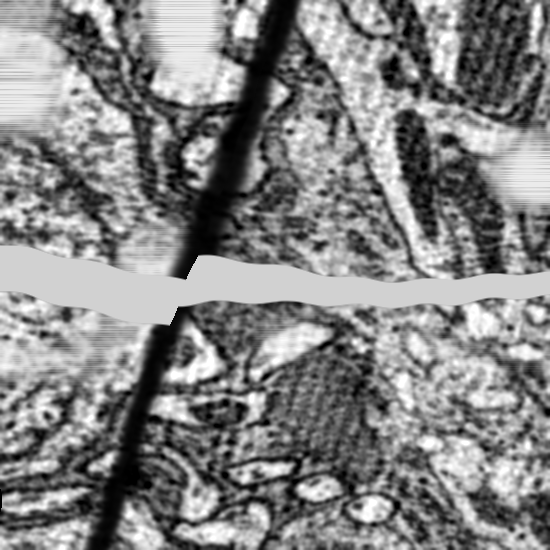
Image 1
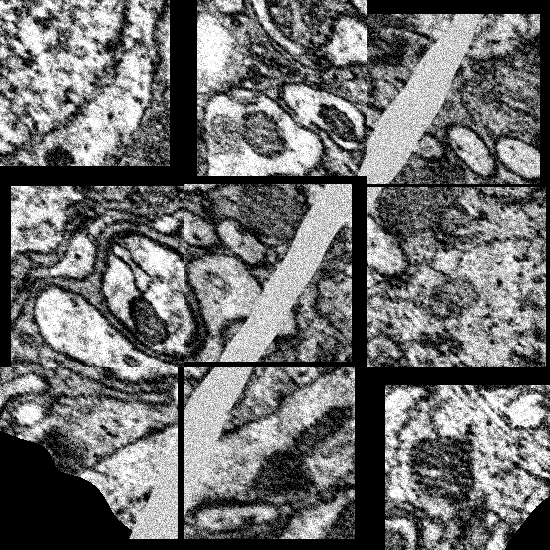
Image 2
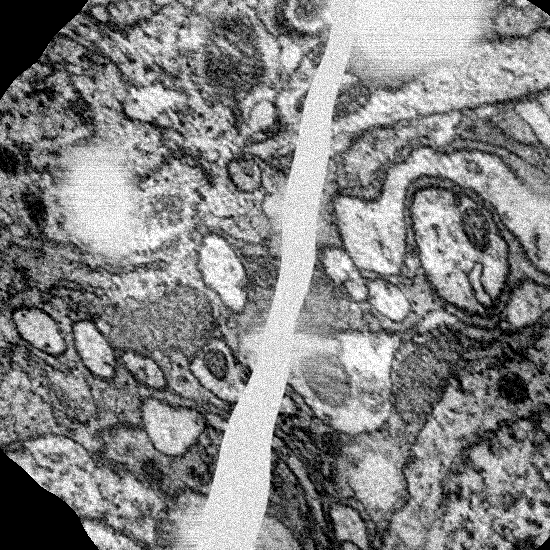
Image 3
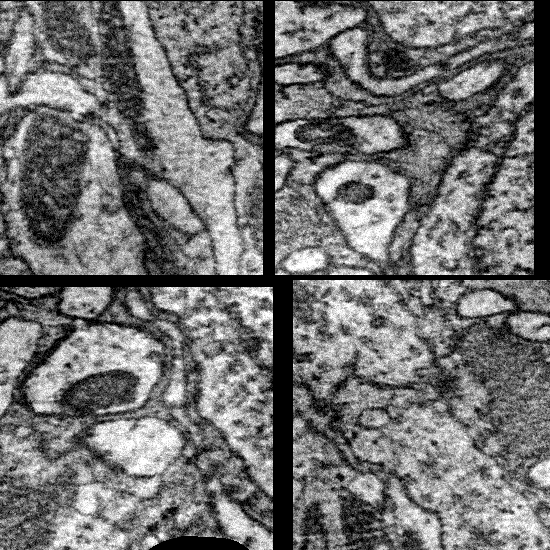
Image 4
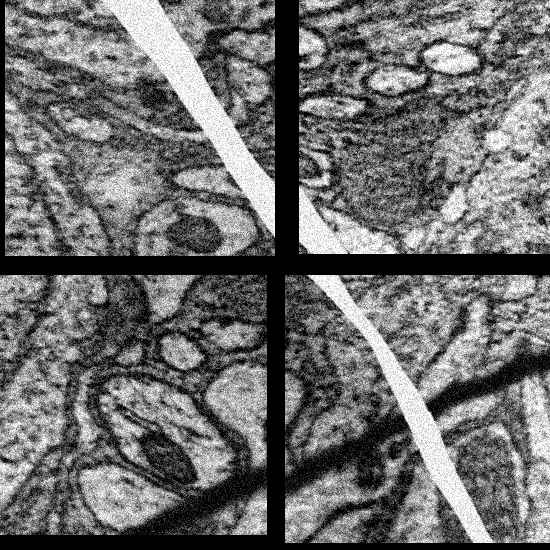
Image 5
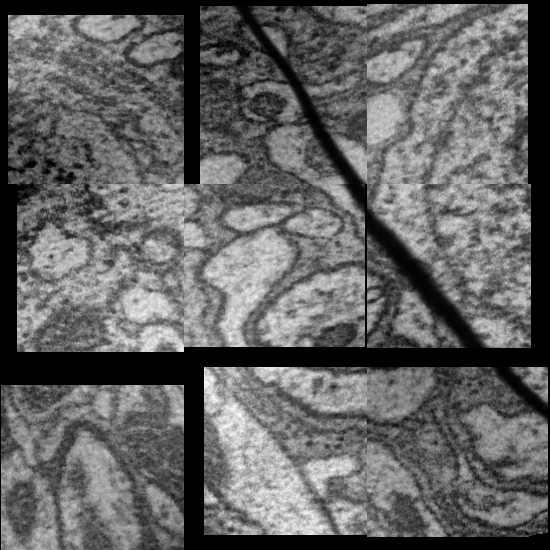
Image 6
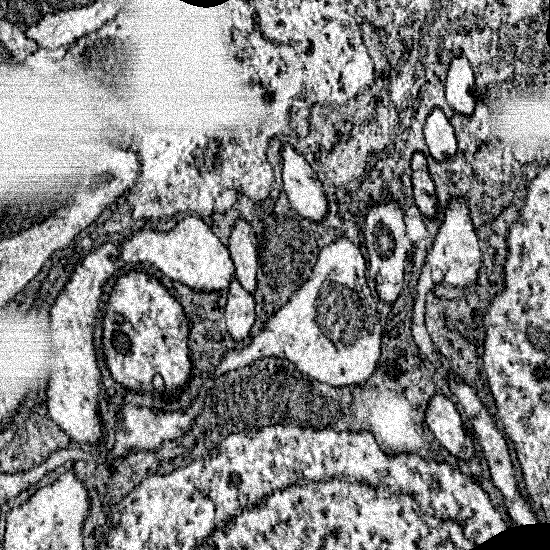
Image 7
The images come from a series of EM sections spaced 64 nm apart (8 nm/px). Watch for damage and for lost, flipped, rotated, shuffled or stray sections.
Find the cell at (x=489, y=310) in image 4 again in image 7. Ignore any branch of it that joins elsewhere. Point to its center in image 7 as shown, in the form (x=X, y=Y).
(x=458, y=77)

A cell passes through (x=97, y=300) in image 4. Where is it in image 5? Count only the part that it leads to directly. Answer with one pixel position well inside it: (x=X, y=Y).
(x=179, y=353)

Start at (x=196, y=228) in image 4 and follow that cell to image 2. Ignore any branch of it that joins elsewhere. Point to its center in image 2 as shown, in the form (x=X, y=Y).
(x=209, y=519)

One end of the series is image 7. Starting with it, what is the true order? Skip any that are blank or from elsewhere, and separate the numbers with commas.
7, 6, 3, 2, 5, 1, 4

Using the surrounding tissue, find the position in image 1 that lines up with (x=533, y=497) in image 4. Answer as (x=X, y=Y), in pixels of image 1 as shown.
(x=306, y=314)

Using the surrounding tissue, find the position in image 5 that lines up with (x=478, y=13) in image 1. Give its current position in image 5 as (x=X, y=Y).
(x=454, y=532)

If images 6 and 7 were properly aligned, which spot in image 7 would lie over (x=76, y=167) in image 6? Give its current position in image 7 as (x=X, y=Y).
(x=322, y=75)

